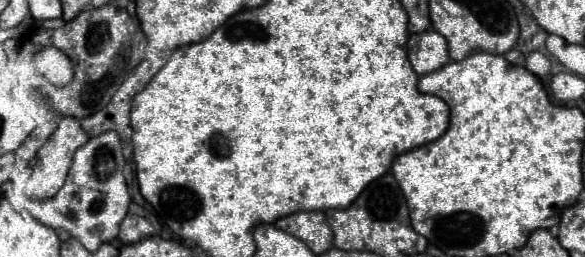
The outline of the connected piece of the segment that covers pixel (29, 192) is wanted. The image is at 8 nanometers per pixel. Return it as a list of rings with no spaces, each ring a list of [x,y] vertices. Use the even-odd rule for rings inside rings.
[[[61,117],[59,121],[59,127],[57,131],[51,135],[51,139],[37,151],[37,163],[33,167],[33,175],[31,179],[27,181],[25,185],[25,195],[35,199],[35,201],[45,201],[45,199],[51,199],[59,189],[61,185],[65,183],[67,179],[67,173],[69,173],[69,167],[71,167],[71,159],[75,155],[75,151],[85,145],[85,141],[89,141],[87,133],[83,131],[83,127],[79,125],[77,119],[73,117]]]

